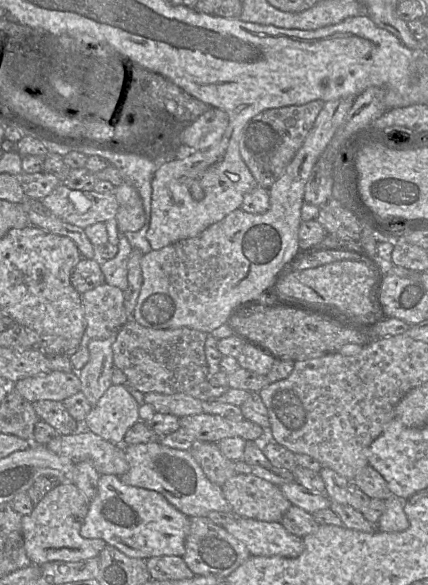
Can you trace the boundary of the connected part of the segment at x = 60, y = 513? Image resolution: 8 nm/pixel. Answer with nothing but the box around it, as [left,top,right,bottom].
[22,483,107,566]

